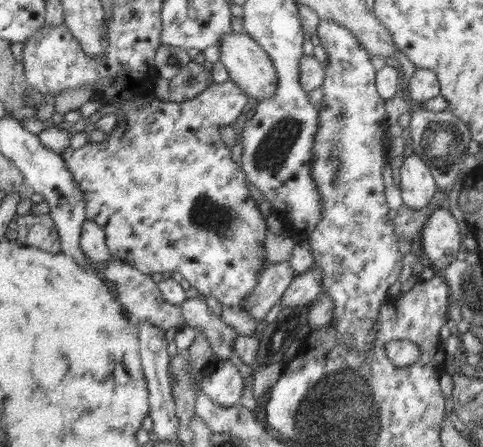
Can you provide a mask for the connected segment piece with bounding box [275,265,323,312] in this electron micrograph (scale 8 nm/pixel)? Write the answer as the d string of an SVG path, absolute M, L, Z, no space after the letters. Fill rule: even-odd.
M319 266L311 267L306 272L294 276L290 286L281 296L276 310L286 306L302 306L314 301L322 290L323 272Z

